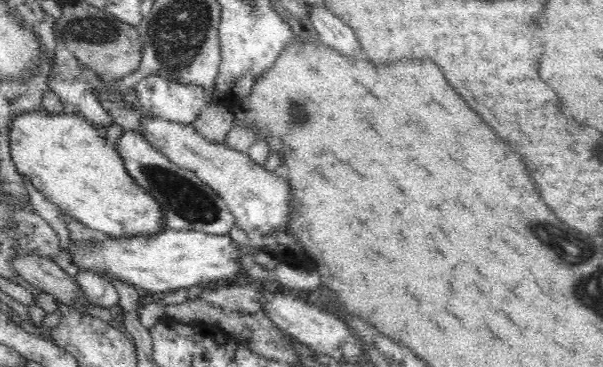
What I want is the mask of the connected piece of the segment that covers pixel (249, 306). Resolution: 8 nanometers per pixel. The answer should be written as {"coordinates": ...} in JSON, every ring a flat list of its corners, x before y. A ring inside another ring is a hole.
{"coordinates":[[259,283,227,284,216,290,204,288,198,299,208,302,211,306,220,306,227,315,232,313,253,315,255,312,263,311,263,308,260,308,262,289]]}

